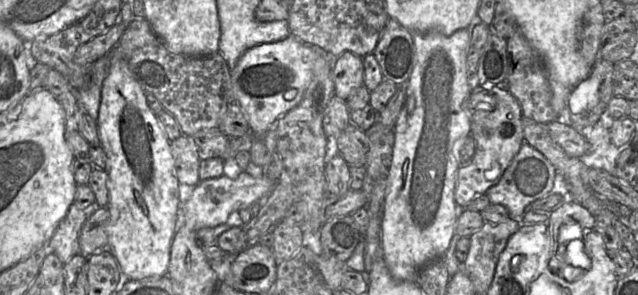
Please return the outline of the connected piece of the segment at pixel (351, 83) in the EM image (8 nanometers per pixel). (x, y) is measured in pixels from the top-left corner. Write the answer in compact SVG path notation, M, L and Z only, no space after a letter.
M345 51L333 60L332 80L334 95L347 100L364 84L363 58Z

